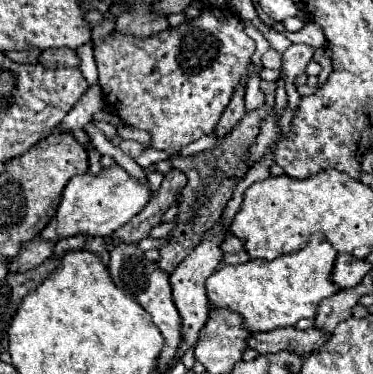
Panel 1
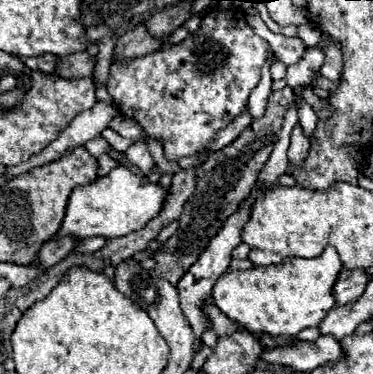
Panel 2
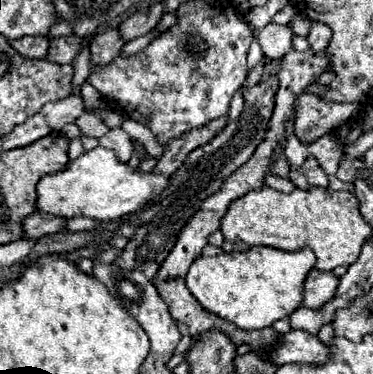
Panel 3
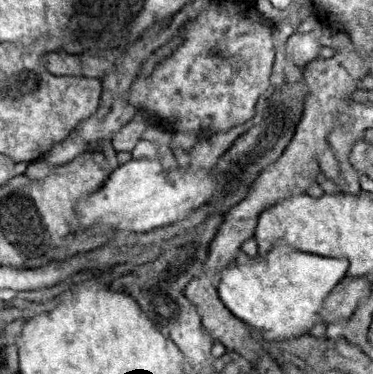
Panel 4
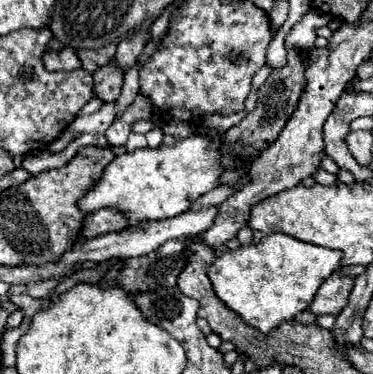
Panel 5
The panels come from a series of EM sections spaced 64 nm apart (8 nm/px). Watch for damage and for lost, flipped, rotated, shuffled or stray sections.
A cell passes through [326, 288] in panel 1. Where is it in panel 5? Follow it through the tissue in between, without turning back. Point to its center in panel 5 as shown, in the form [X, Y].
[268, 284]

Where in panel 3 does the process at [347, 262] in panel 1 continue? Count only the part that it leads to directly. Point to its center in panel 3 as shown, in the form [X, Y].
[320, 287]

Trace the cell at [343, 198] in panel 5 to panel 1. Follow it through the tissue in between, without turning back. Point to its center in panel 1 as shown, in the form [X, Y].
[279, 215]

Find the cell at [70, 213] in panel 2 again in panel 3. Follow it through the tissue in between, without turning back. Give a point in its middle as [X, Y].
[100, 186]

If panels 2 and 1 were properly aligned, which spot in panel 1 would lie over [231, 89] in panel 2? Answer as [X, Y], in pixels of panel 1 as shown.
[223, 80]

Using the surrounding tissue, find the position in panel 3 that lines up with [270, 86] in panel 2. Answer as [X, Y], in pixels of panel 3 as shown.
[251, 80]

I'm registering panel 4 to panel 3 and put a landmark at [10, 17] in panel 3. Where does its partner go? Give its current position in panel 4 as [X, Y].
[34, 33]

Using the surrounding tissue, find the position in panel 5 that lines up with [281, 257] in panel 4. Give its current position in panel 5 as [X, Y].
[275, 247]

